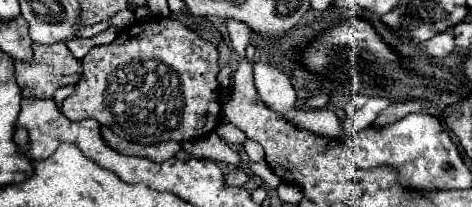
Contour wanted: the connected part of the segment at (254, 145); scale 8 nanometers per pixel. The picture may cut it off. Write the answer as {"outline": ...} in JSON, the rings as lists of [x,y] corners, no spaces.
{"outline":[[[245,139],[243,147],[245,147],[245,151],[247,151],[247,155],[249,155],[251,161],[263,161],[265,159],[265,151],[263,151],[263,147],[257,141]]]}

